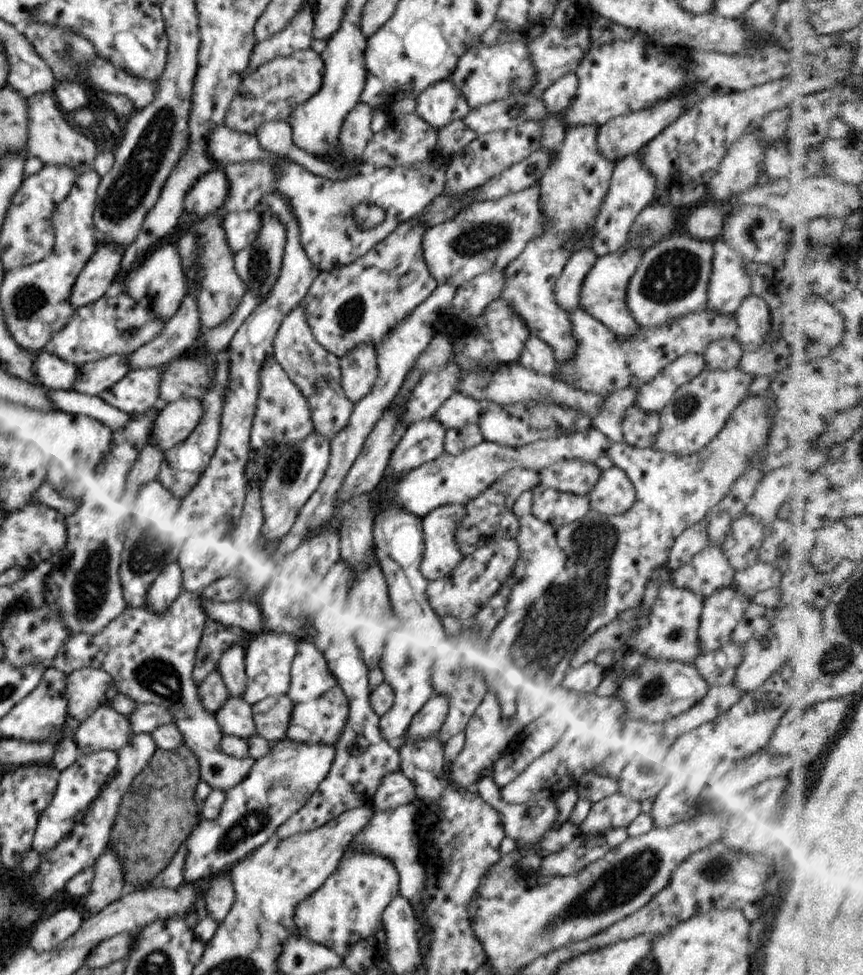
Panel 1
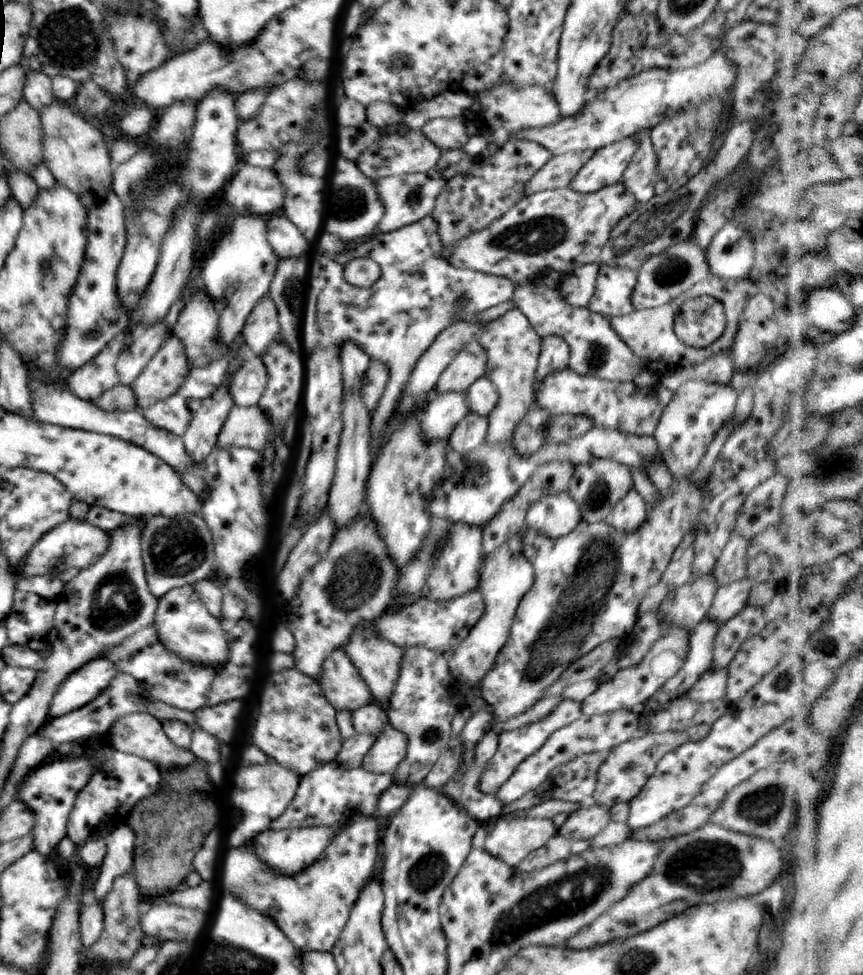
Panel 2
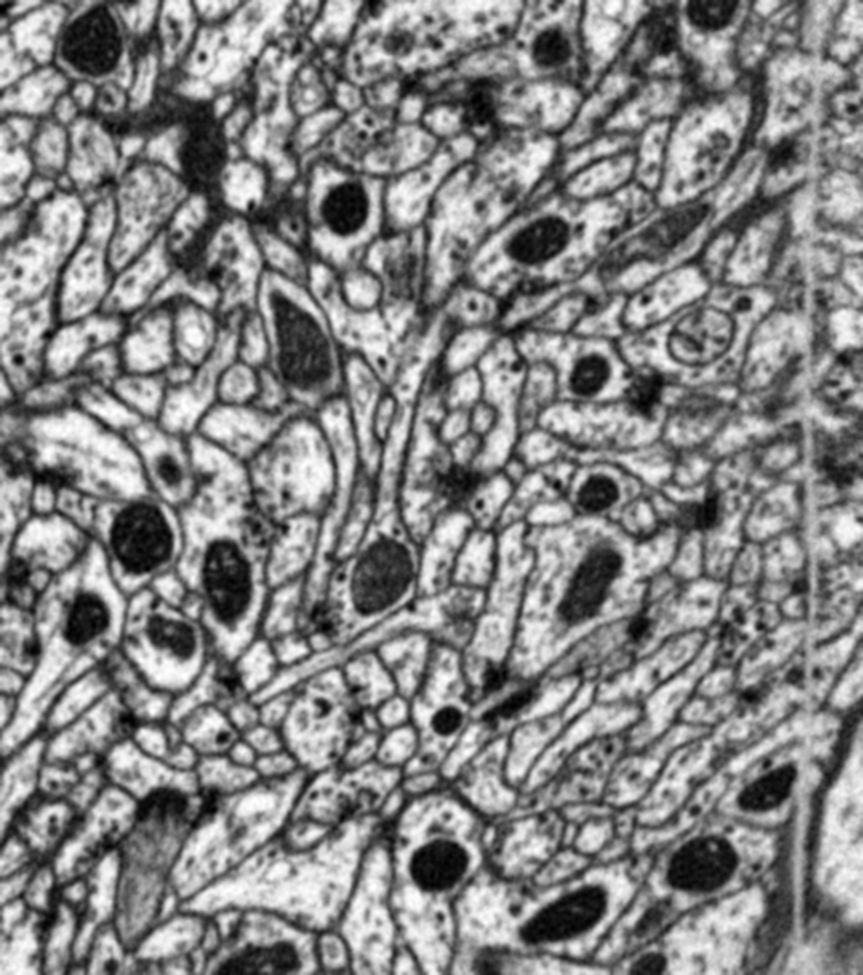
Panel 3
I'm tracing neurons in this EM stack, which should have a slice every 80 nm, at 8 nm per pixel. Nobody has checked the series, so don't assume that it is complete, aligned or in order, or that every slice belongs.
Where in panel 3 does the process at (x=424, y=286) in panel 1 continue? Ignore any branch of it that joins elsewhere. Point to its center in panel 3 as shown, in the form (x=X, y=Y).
(x=399, y=343)

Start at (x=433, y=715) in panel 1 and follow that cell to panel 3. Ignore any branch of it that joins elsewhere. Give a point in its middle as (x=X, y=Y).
(x=397, y=747)

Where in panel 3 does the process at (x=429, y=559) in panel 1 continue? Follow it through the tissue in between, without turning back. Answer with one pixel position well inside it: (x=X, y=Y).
(x=475, y=564)

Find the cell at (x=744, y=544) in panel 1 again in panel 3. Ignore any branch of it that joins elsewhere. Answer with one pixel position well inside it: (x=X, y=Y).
(x=748, y=570)

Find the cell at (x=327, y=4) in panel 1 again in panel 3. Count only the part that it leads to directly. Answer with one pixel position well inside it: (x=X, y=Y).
(x=340, y=13)

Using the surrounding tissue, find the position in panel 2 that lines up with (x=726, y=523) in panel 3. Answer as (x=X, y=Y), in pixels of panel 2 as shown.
(x=712, y=526)

